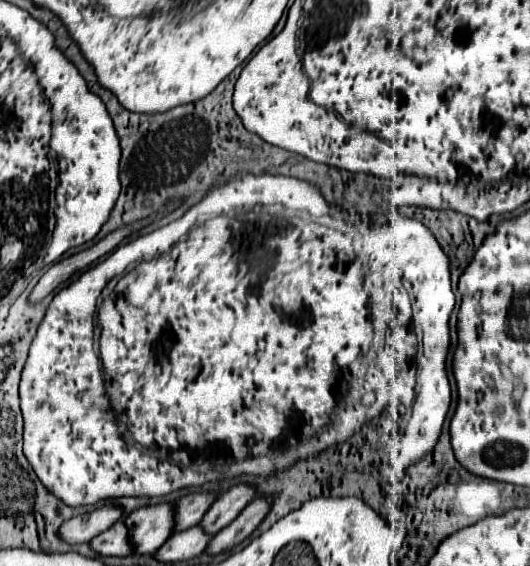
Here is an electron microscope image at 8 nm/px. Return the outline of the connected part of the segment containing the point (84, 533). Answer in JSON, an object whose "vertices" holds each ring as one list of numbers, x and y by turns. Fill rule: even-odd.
{"vertices":[[102,506,90,514,74,516,72,520,66,520,58,528,58,536,66,544,82,544,98,536,98,532,104,532,110,524,118,522,122,518,122,510,116,506]]}

